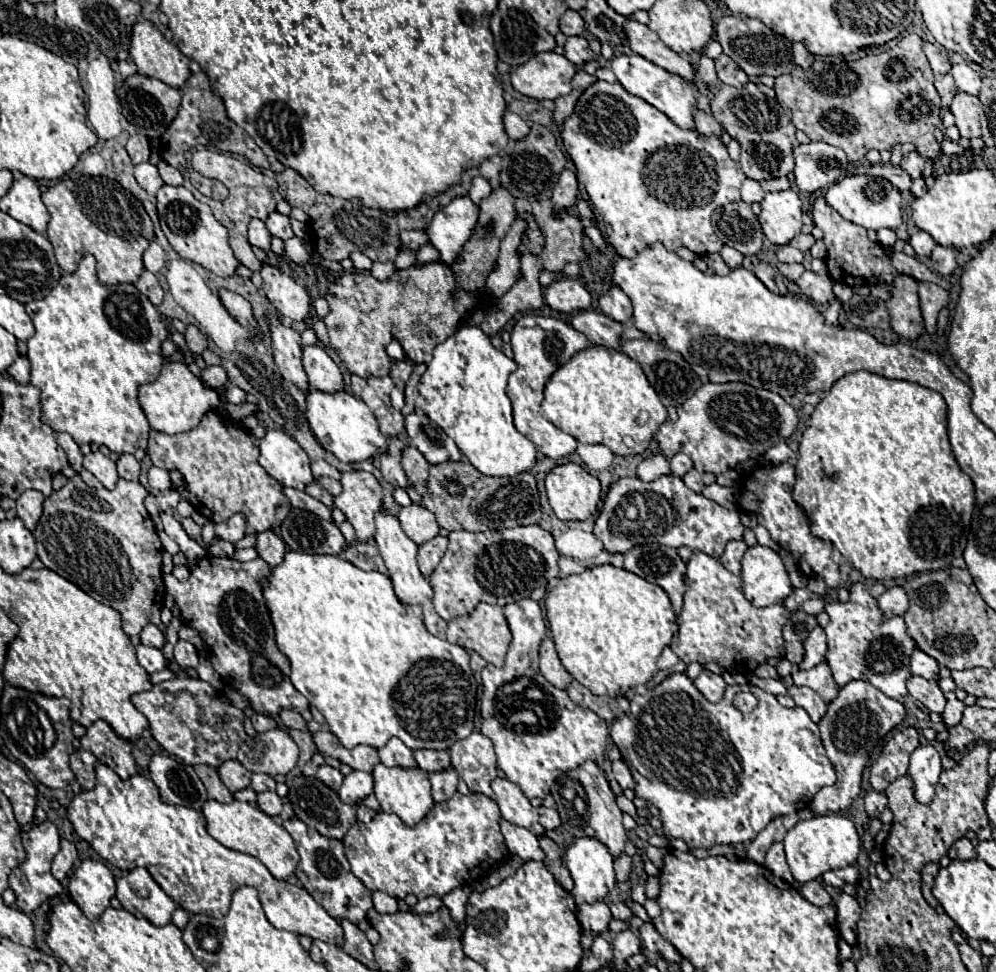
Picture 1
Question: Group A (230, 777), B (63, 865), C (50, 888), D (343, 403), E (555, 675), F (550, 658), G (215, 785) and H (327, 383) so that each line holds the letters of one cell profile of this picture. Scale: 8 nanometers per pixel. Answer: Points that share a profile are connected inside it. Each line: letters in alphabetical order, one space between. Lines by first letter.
A
B
C
D
E F
G
H

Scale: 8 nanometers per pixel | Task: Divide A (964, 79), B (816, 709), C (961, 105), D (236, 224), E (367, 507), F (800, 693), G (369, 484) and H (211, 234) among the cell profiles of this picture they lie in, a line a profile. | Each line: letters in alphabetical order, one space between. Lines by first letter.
A
B F
C
D
E G
H

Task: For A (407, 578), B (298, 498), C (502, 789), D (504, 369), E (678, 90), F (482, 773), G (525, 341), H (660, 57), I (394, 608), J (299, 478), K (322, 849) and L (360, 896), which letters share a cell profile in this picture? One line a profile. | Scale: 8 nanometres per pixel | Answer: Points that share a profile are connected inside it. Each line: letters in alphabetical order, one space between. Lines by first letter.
A
B
C
D
E
F
G
H
I
J
K L

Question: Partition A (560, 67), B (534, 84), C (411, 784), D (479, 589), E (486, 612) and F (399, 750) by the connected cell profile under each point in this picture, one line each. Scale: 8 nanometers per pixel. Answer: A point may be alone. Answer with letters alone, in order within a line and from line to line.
A B
C
D
E
F

